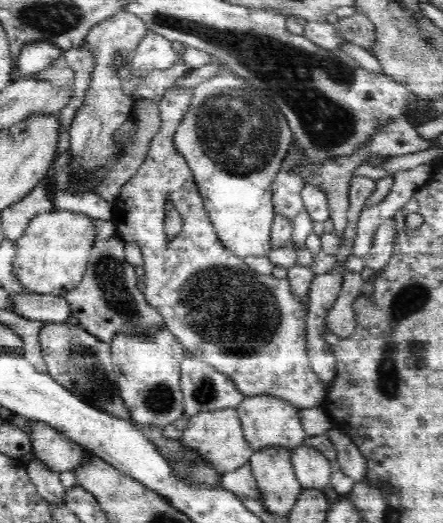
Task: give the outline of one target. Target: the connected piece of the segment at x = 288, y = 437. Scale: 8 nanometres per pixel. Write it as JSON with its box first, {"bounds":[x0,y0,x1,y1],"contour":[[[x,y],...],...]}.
{"bounds":[235,395,306,451],"contour":[[[271,395],[245,397],[235,409],[242,425],[242,433],[256,451],[275,445],[291,451],[306,440],[306,432],[299,417],[300,408],[283,399]]]}

